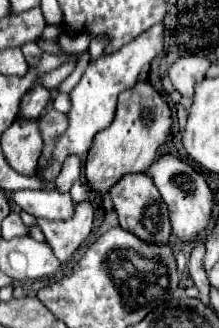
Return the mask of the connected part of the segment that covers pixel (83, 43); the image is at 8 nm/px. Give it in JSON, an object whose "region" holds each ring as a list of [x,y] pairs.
{"region":[[[84,32],[76,38],[70,38],[63,33],[59,36],[58,45],[65,53],[82,53],[87,50],[91,42],[90,34]]]}

